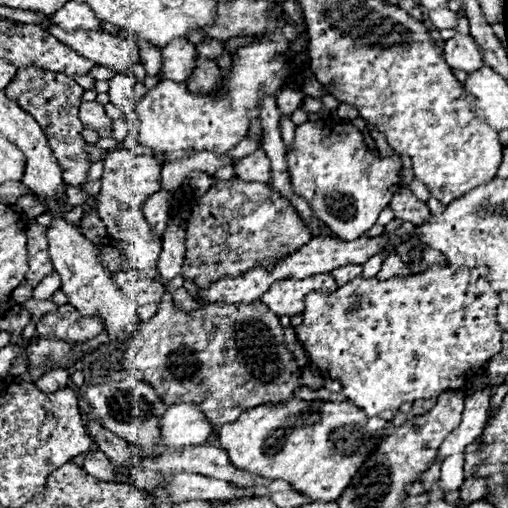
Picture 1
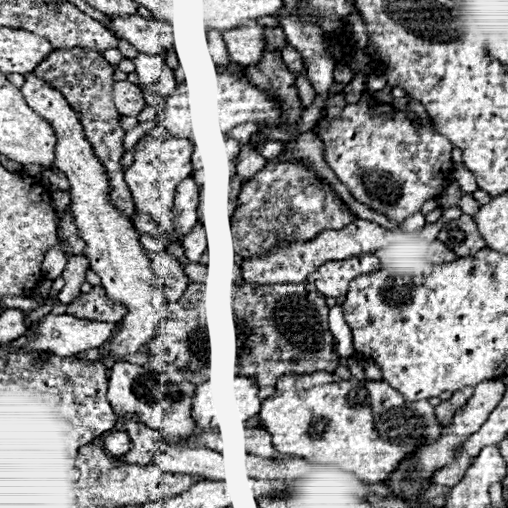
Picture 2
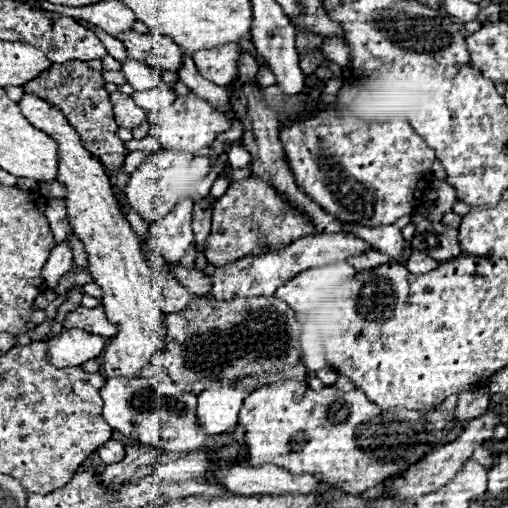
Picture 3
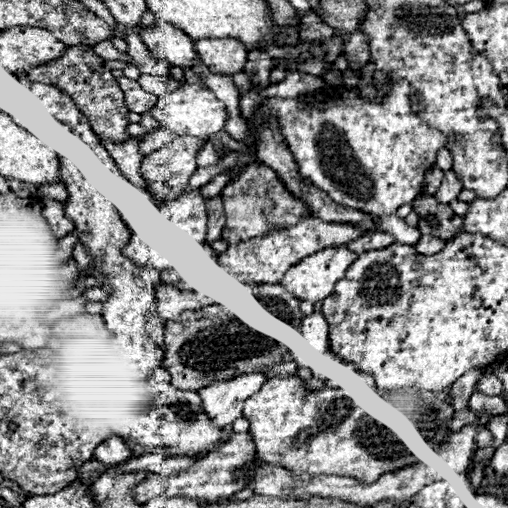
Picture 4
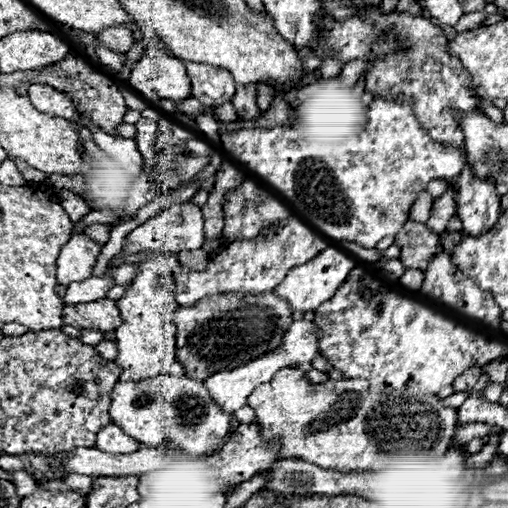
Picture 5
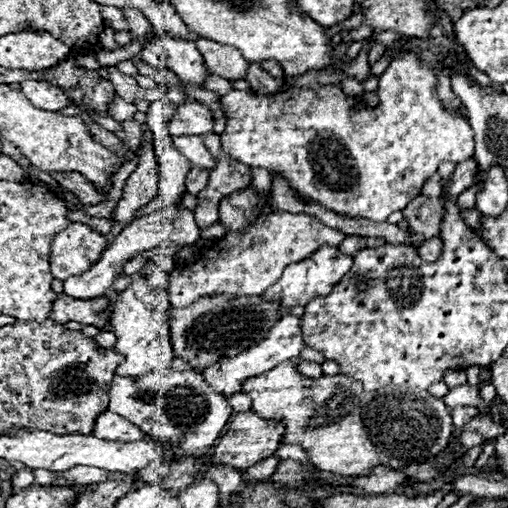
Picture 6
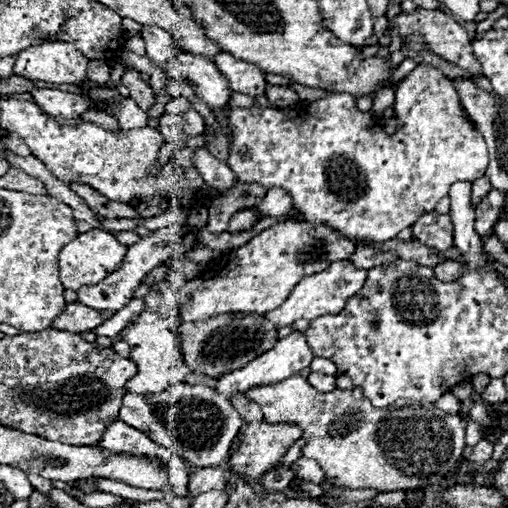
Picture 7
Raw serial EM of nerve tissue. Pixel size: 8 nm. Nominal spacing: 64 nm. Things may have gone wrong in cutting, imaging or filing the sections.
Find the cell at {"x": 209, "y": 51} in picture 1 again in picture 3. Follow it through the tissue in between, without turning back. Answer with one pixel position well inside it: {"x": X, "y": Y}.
{"x": 248, "y": 68}

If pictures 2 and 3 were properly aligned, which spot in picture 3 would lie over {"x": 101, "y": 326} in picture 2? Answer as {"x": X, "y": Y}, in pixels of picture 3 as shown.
{"x": 97, "y": 339}

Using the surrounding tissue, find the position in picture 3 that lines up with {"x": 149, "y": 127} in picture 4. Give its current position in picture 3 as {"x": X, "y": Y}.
{"x": 140, "y": 142}

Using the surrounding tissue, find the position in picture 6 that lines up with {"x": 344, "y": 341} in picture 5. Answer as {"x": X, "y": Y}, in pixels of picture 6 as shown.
{"x": 339, "y": 338}

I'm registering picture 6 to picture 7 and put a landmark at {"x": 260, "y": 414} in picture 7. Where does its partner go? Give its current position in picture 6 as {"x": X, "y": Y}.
{"x": 249, "y": 400}

